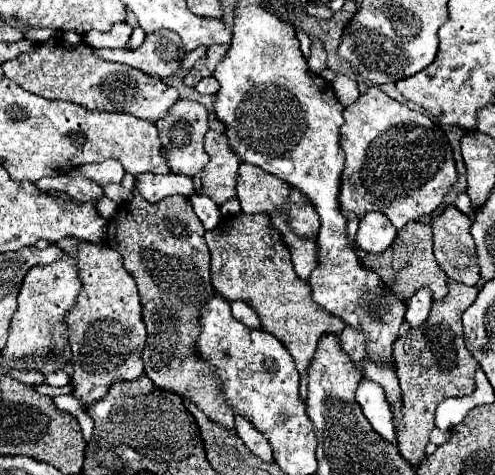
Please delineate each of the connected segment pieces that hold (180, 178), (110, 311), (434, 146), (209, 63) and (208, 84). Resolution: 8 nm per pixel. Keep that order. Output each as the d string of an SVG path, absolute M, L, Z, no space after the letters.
M142 173L136 177L138 179L138 189L144 195L146 201L160 201L168 195L184 195L190 197L194 193L192 177L188 175L154 175L154 173Z
M64 237L58 247L76 259L78 277L82 289L76 297L76 305L66 313L68 345L72 351L72 395L80 401L82 409L92 405L108 393L110 385L120 379L134 379L144 373L142 349L146 341L146 327L142 321L140 295L134 277L124 269L120 253L102 243L80 241L76 237Z
M370 85L370 89L356 99L356 103L344 109L344 125L340 127L340 149L346 157L338 197L344 219L350 219L350 215L362 219L368 211L380 211L390 219L396 229L402 229L406 221L418 221L434 213L444 203L450 187L458 181L452 147L444 131L424 113L412 111L406 105L394 101L376 85Z
M212 45L208 47L208 53L206 53L206 67L210 71L216 69L216 65L224 59L224 55L228 53L228 45Z
M210 75L210 77L204 77L198 85L196 85L196 91L198 93L216 93L220 89L220 83Z

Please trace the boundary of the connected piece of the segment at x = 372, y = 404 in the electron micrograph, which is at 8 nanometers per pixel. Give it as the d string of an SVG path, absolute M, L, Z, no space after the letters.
M362 381L356 389L356 401L372 425L372 429L386 441L394 443L394 425L392 425L392 411L386 403L384 391L380 385L372 381Z

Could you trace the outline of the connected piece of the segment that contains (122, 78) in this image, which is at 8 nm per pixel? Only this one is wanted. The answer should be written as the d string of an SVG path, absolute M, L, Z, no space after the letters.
M52 37L52 41L38 43L32 51L20 53L16 59L2 63L4 75L16 85L44 99L64 99L82 105L90 111L118 111L130 113L138 119L158 121L180 99L178 91L164 81L140 73L134 67L122 63L110 63L94 55L94 49L86 43L70 45L64 39Z

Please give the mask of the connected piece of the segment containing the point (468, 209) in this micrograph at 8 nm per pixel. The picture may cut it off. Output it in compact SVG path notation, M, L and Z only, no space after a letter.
M460 193L460 195L458 195L458 199L456 199L456 207L458 207L462 213L466 213L468 217L472 217L472 215L476 213L476 207L472 205L472 201L470 201L470 197L468 197L466 193Z

